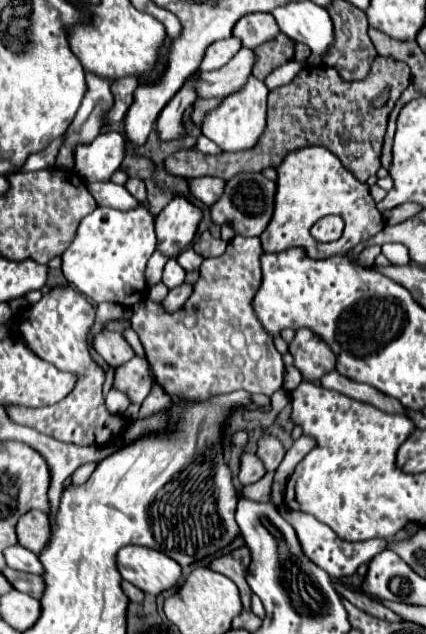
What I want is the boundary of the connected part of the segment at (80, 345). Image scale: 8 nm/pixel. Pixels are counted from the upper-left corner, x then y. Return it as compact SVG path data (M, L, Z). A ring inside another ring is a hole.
M54 287L50 293L46 293L36 305L28 305L18 313L20 317L20 337L28 343L28 347L42 359L54 363L60 371L72 371L78 373L78 383L72 393L68 393L60 403L40 409L28 409L28 407L6 407L12 421L18 425L32 427L44 435L50 435L58 441L72 441L76 443L76 425L82 427L106 427L110 425L112 415L104 407L102 397L102 383L104 383L104 371L92 361L86 345L86 333L90 325L94 323L94 307L90 301L68 287Z

